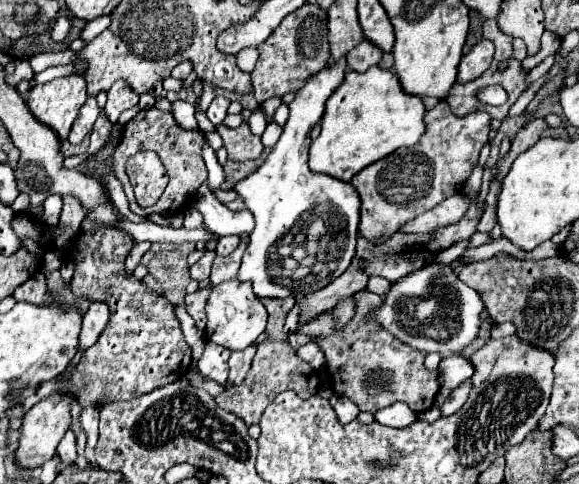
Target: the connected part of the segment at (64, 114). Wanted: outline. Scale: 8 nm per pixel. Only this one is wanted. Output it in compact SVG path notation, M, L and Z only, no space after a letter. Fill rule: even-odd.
M69 75L53 79L43 85L35 85L29 91L27 103L31 113L41 123L55 129L59 139L65 141L85 99L87 99L85 77Z

